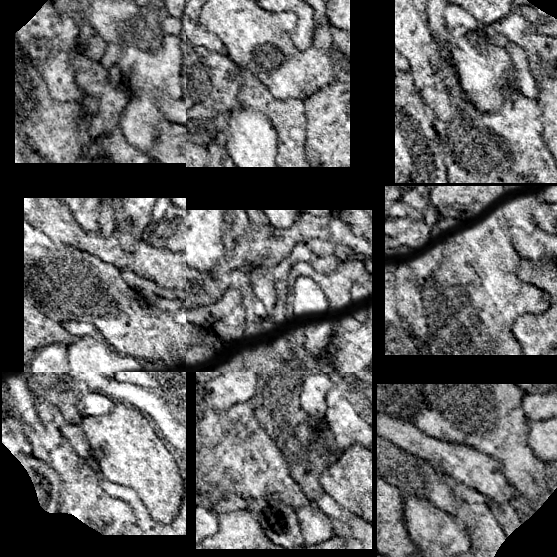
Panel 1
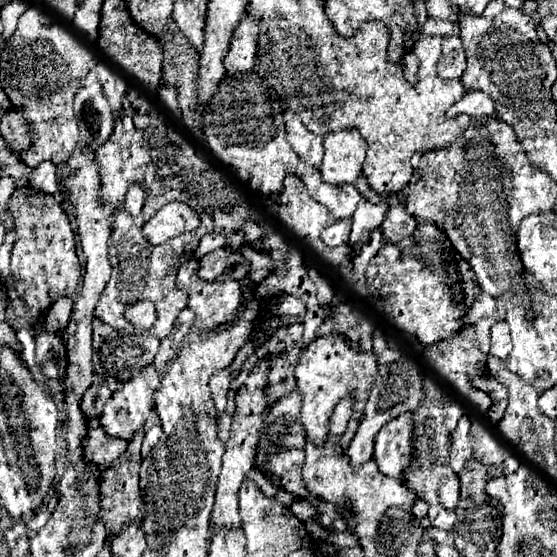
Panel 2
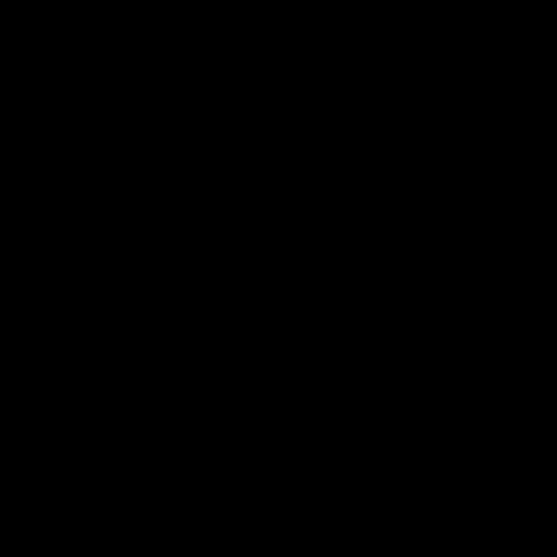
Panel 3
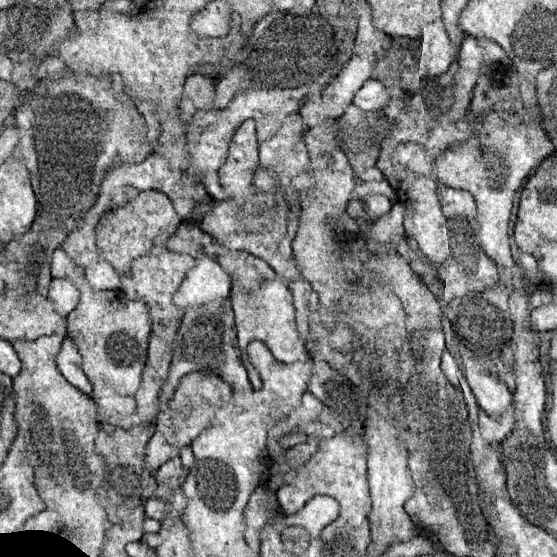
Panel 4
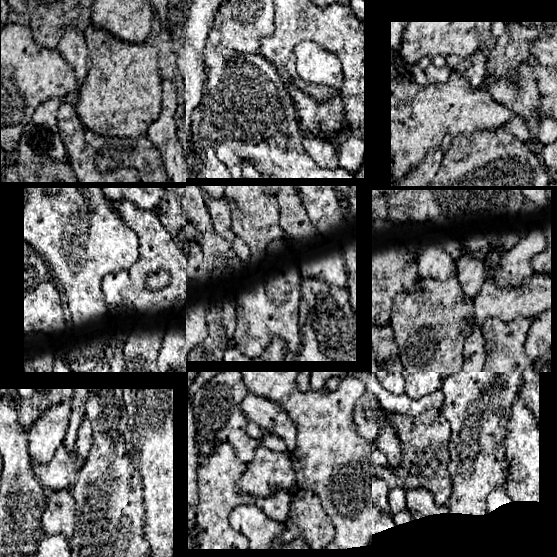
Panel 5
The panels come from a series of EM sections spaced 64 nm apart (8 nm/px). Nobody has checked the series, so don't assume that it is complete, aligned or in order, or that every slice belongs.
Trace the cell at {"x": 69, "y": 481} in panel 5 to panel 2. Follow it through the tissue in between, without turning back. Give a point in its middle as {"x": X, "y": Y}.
{"x": 99, "y": 448}

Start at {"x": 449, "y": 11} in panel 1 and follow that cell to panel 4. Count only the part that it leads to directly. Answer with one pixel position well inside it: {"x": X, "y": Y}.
{"x": 71, "y": 128}

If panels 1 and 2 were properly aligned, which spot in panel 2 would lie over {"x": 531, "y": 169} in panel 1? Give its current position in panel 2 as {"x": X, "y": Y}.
{"x": 500, "y": 161}

